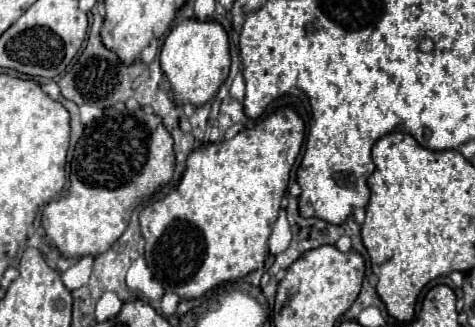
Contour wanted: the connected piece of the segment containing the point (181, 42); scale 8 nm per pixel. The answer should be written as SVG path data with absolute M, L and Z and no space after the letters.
M186 19L178 23L164 39L160 51L160 67L170 83L174 105L186 105L186 103L194 107L206 105L218 93L220 85L226 81L230 71L228 35L224 27L214 19L210 21Z

